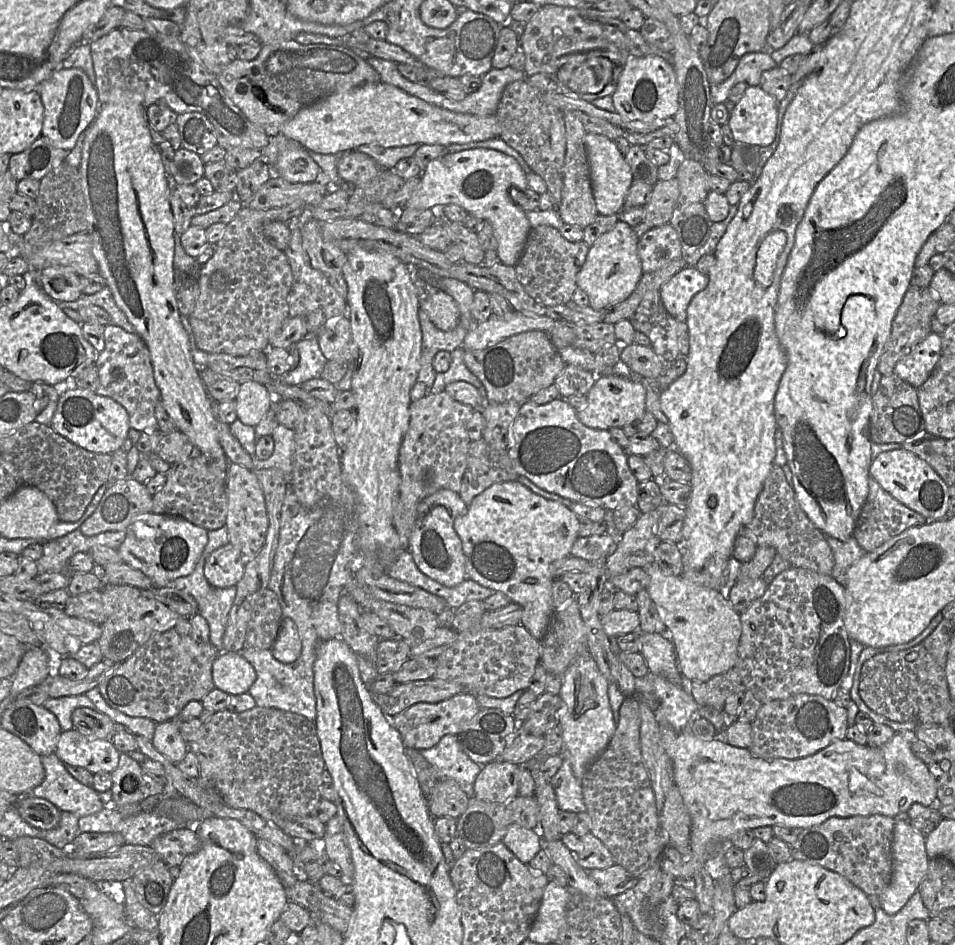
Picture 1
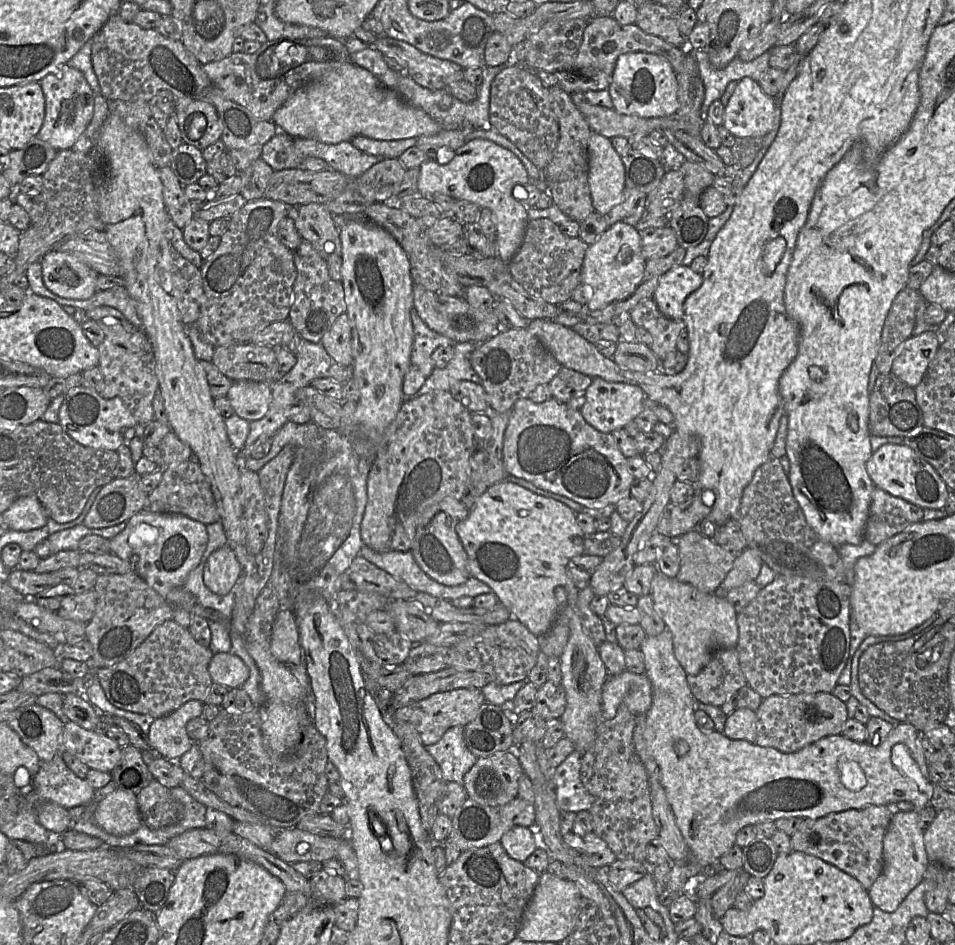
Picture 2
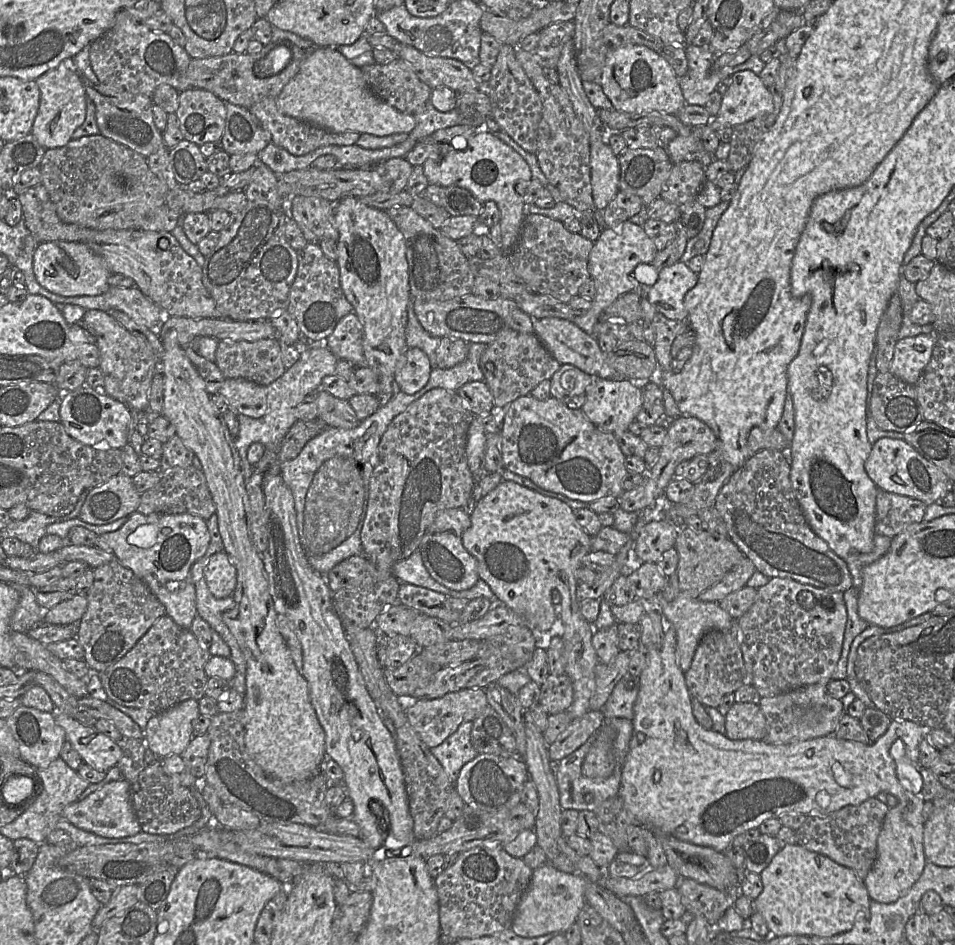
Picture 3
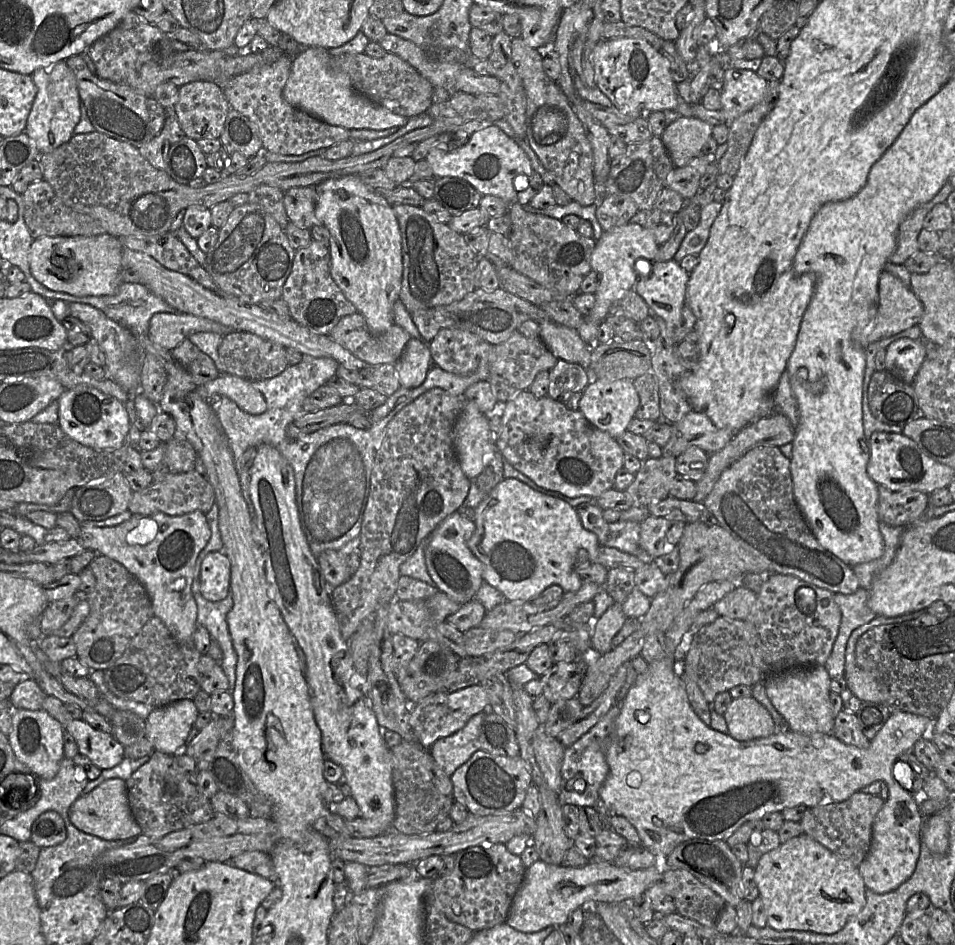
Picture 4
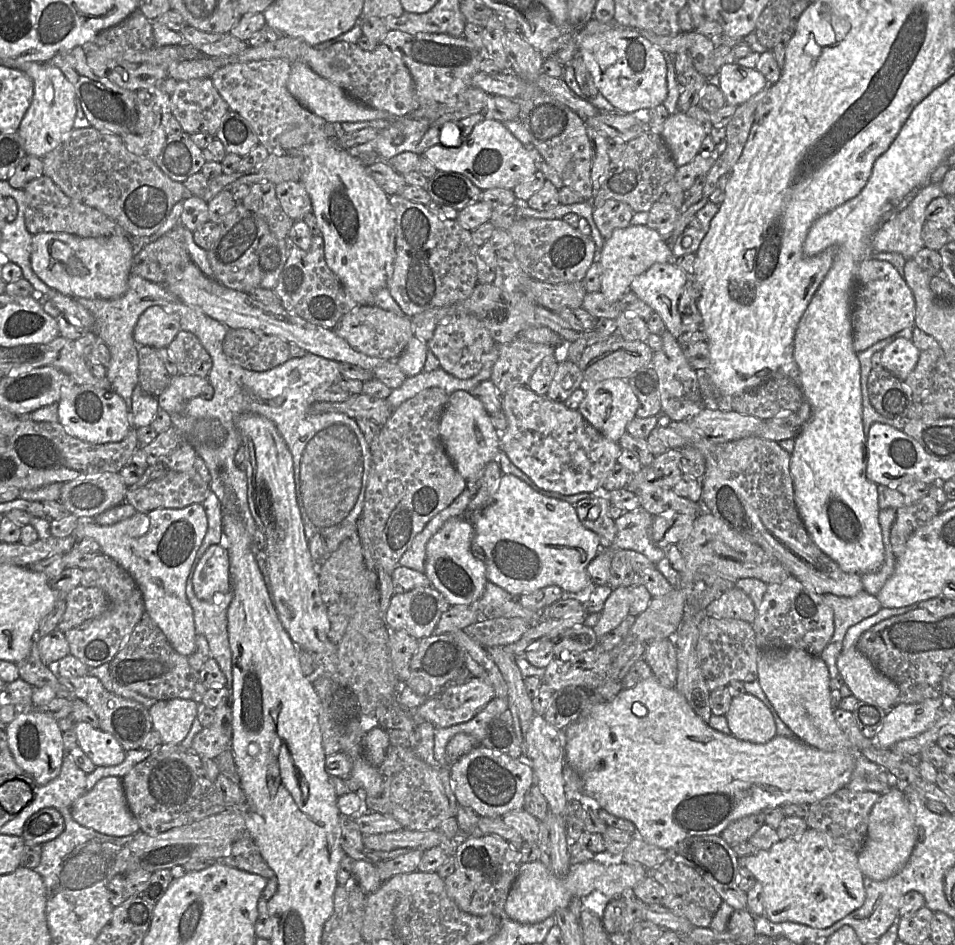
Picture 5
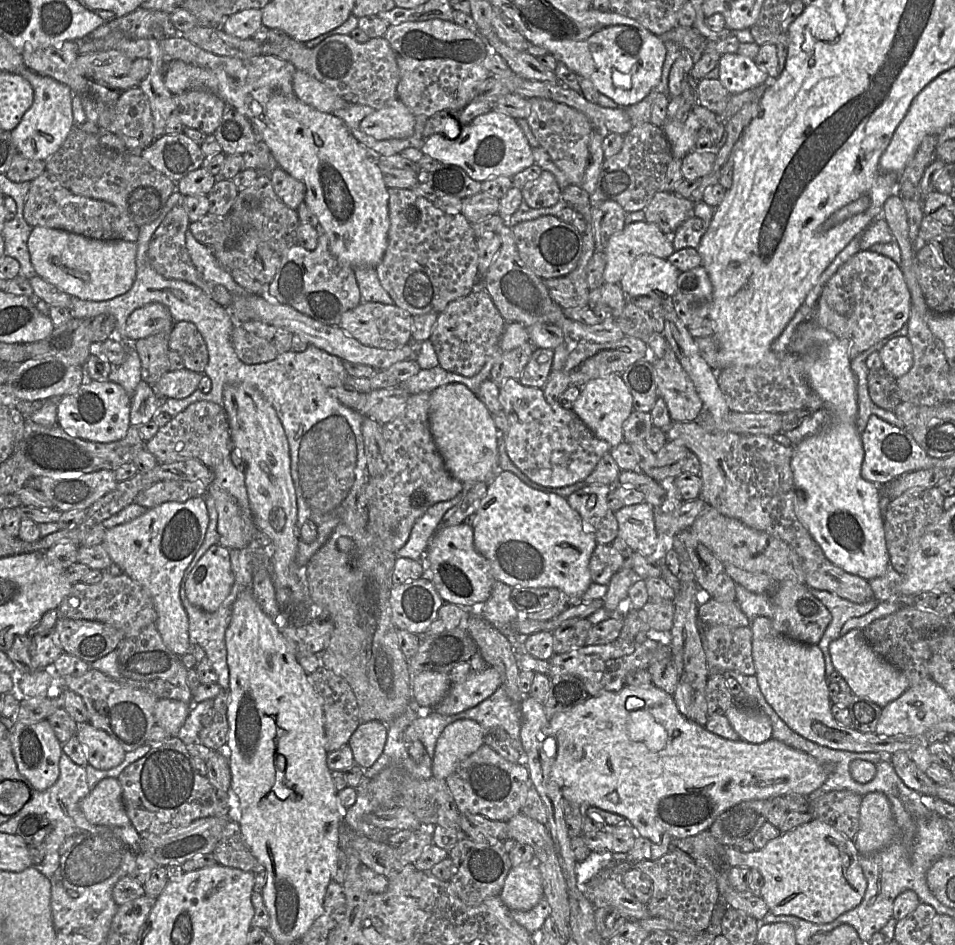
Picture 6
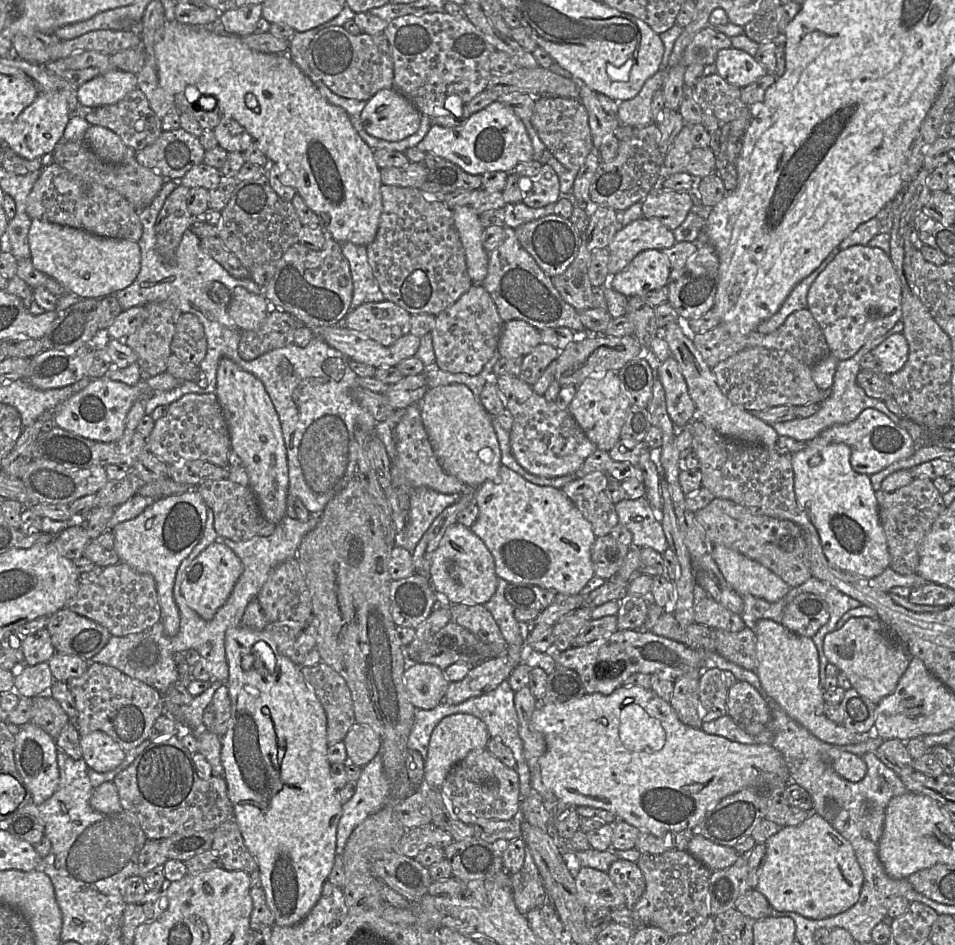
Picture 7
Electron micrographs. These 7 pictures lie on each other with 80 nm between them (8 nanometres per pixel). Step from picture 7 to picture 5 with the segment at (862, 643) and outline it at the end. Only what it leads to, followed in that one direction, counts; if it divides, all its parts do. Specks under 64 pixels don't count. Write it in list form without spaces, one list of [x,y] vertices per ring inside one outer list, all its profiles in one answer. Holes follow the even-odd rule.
[[[856,647],[842,650],[836,665],[839,675],[858,701],[875,702],[884,710],[898,704],[896,683],[881,674]]]

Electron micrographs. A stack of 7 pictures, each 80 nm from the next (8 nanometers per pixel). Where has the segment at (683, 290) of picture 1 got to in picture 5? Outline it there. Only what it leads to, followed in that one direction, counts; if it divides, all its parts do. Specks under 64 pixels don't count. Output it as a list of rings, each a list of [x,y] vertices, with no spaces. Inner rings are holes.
[[[673,262],[654,263],[636,276],[630,285],[630,291],[661,316],[666,330],[676,339],[683,335],[678,302],[689,278]]]

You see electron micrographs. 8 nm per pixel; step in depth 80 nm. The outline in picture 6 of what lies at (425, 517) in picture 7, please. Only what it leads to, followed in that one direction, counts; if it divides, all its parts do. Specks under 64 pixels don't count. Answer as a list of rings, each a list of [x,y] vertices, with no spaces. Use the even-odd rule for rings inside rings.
[[[459,493],[454,498],[442,501],[431,506],[414,524],[409,539],[396,553],[397,557],[410,558],[422,561],[430,540],[439,530],[439,525],[444,514],[463,499]]]

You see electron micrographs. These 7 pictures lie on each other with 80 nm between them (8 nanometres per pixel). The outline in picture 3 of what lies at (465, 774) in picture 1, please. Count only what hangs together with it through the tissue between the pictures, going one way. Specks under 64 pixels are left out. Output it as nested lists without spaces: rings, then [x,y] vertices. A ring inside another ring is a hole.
[[[472,721],[462,723],[440,745],[430,748],[454,785],[462,767],[478,755],[471,743],[472,727]]]

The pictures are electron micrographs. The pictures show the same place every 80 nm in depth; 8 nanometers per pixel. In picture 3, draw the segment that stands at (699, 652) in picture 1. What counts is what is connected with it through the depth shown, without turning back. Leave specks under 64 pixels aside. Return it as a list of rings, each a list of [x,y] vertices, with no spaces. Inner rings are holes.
[[[679,596],[666,604],[657,604],[657,610],[663,615],[666,624],[670,624],[676,631],[676,655],[678,665],[685,673],[691,666],[697,646],[705,633],[711,630],[726,631],[734,620],[716,602],[703,602],[697,598]]]

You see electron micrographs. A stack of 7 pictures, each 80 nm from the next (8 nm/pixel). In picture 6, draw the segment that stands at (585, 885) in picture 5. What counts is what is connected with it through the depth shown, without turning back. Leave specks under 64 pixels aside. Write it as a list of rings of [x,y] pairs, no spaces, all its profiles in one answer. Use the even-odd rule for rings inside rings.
[[[536,862],[512,867],[500,898],[511,911],[533,909],[544,898],[542,876]]]

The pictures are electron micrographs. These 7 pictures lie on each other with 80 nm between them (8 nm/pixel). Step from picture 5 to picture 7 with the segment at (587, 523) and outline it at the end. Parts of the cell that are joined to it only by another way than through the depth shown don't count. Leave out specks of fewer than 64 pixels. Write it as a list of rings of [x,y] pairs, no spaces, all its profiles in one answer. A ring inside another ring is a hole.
[[[592,472],[561,489],[591,523],[596,537],[609,535],[619,523],[615,504],[608,496],[608,476]]]

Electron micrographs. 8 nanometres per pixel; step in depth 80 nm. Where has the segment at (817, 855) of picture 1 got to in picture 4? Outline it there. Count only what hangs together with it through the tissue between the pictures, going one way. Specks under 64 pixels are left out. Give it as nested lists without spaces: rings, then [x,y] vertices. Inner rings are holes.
[[[856,792],[845,801],[808,808],[800,822],[803,834],[859,867],[870,850],[873,823],[884,803],[881,797]]]

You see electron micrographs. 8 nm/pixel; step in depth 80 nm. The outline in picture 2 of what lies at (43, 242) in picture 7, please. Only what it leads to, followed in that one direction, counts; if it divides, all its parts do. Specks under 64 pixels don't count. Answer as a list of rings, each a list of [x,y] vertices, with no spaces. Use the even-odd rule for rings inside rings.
[[[51,250],[40,263],[44,285],[57,296],[85,300],[95,294],[98,274],[75,256]]]

